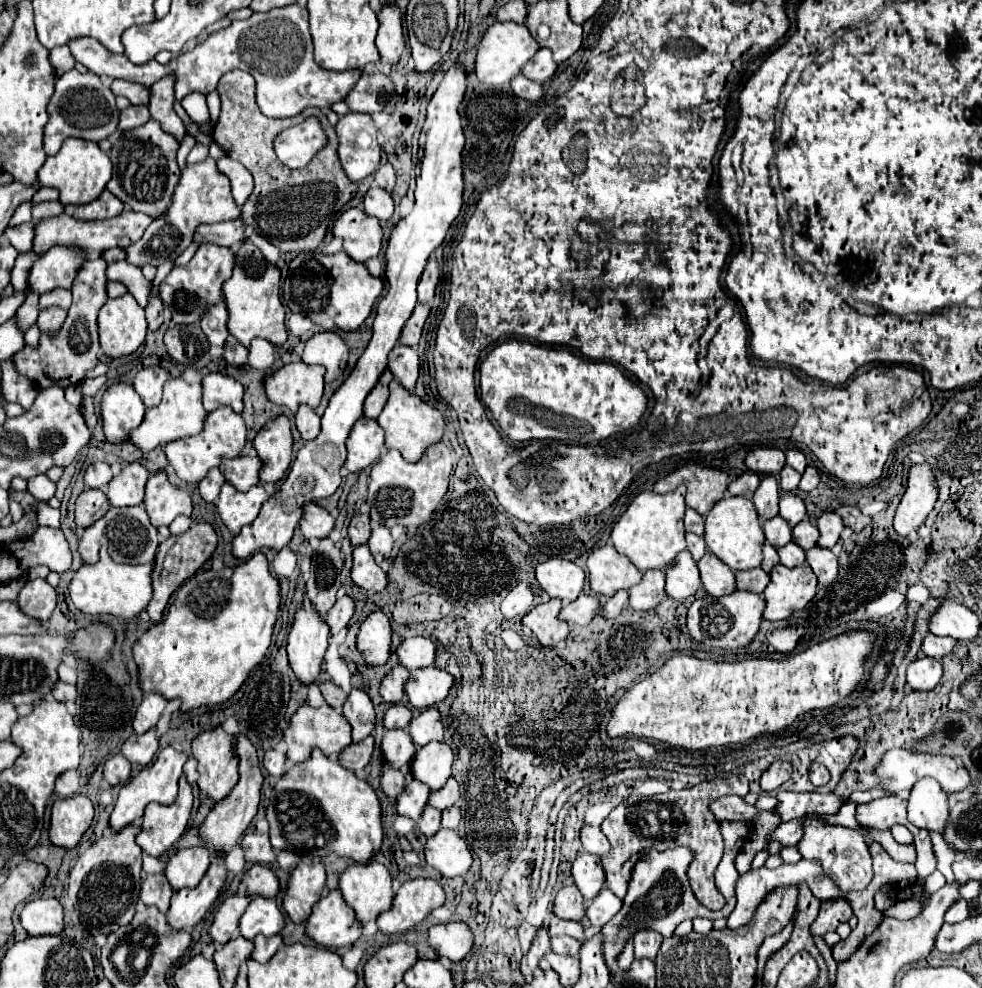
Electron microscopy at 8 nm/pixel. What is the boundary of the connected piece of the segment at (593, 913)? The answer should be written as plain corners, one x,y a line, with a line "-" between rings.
604,887
604,889
594,897
592,905
586,909
586,915
588,915
588,919
590,919
590,923
592,923
594,927
602,927
604,923
610,921
612,915
616,915
616,911
618,911
620,907
622,907
622,901
620,901
610,889

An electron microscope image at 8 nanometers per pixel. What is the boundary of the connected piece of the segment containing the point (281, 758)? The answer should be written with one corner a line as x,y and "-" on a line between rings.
266,751
264,753
264,761
262,761
264,769
274,775
274,777
280,777
284,771
286,771
286,755
284,753
278,753
278,751

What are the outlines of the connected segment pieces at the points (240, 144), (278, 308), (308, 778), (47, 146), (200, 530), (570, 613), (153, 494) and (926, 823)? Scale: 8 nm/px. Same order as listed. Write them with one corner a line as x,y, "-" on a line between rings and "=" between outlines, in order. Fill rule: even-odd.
230,71
220,79
220,99
222,111
218,127
214,129
216,141
222,145
224,153
246,165
254,177
254,189
242,207
242,219
260,237
276,245
280,251
316,251
324,239
330,221
344,209
344,205
356,195
356,185
346,179
338,157
338,139
334,127
328,123
320,109
306,109
302,115
292,119
270,119
264,117
254,99
254,79
246,71
-
308,117
318,117
326,133
326,147
314,155
314,159
302,169
290,169
274,155
274,139
280,131
302,123
-
314,183
316,189
288,189
296,185
=
250,239
238,247
232,247
232,251
236,255
234,275
222,285
222,293
228,305
230,335
234,335
246,347
254,337
262,337
272,345
282,345
286,341
286,329
284,307
280,301
280,269
268,263
262,251
=
314,749
310,759
290,767
274,787
274,799
266,807
266,819
270,823
270,843
274,851
294,851
296,855
318,855
336,853
340,857
366,863
372,859
374,851
381,848
384,839
382,821
380,821
380,801
374,789
358,779
352,771
344,769
338,761
328,759
322,751
=
75,68
58,77
54,97
50,97
50,107
46,111
50,111
48,125
44,127
44,151
48,155
54,155
62,141
68,137
100,141
112,135
118,127
118,109
110,87
106,87
98,75
94,73
82,75
=
194,523
186,533
178,535
178,537
168,537
160,549
158,549
158,555
156,555
156,567
154,567
154,573
152,573
152,585
154,585
154,595
152,595
152,601
148,603
146,607
146,613
150,615
152,623
158,623
162,619
162,613
168,605
168,599
170,595
186,581
190,579
206,559
210,559
212,551
216,549
218,545
218,537
212,529
210,523
=
580,595
576,601
572,601
570,605
566,605
562,611
560,611
560,619
562,621
568,621
568,623
574,623
574,625
588,625
594,615
598,613
598,599
596,595
=
158,473
148,479
144,507
154,527
170,525
178,515
192,513
190,495
178,487
172,487
166,473
=
918,779
910,789
908,797
908,819
920,829
944,831
944,823
948,819
948,801
946,793
934,779

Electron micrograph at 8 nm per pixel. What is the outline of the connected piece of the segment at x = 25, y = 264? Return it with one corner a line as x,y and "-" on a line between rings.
28,251
28,253
22,253
22,255
16,259
16,263
14,263
14,267
12,267
12,273
10,273
10,275
12,275
14,292
27,294
26,281
28,276
28,267
30,267
30,265
41,256
42,255
38,255
33,251

